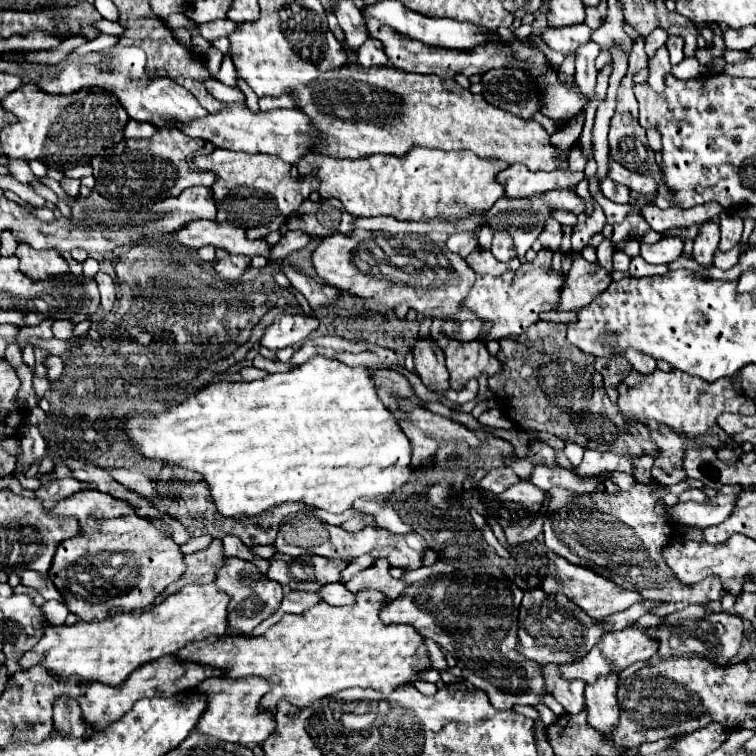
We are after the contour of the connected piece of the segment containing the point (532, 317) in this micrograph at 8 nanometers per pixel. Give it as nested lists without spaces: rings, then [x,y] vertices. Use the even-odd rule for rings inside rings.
[[[532,266],[522,278],[516,282],[504,282],[502,278],[494,276],[478,276],[476,284],[472,286],[468,298],[462,302],[464,306],[472,308],[484,322],[492,322],[490,334],[482,336],[484,342],[500,340],[506,336],[520,336],[528,326],[538,322],[538,314],[544,310],[552,310],[560,304],[560,292],[564,288],[566,272],[554,270],[552,266]]]

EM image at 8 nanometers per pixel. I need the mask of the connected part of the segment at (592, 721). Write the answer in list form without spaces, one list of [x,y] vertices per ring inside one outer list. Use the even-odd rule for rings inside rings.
[[[606,674],[606,678],[598,678],[594,684],[586,684],[586,708],[588,708],[588,724],[598,730],[608,742],[612,742],[612,730],[618,724],[620,708],[616,700],[618,690],[618,674]]]

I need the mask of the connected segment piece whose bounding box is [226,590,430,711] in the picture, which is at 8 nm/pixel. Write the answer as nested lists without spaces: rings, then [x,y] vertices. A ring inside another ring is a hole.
[[[360,590],[360,592],[356,592],[352,606],[338,606],[338,608],[336,608],[336,606],[330,606],[330,604],[326,604],[326,602],[320,602],[320,604],[308,608],[308,610],[302,612],[302,614],[284,614],[278,624],[274,624],[266,634],[262,634],[262,636],[258,636],[258,638],[226,636],[226,638],[230,638],[230,640],[236,640],[236,666],[228,668],[228,670],[230,670],[230,676],[232,676],[232,678],[252,676],[252,674],[256,674],[256,676],[278,676],[278,678],[280,678],[280,684],[260,700],[260,707],[270,711],[273,711],[277,703],[282,700],[288,700],[288,702],[292,702],[294,706],[310,706],[310,704],[314,704],[314,700],[320,700],[320,698],[324,698],[324,696],[328,696],[328,694],[334,694],[334,692],[340,692],[340,690],[346,690],[346,688],[354,688],[354,686],[358,686],[358,688],[372,688],[372,690],[374,690],[374,688],[398,688],[400,685],[411,684],[416,680],[421,681],[422,679],[418,673],[422,672],[422,670],[430,669],[430,656],[428,656],[428,650],[426,650],[424,638],[422,638],[410,624],[384,624],[378,614],[380,614],[380,610],[382,610],[386,604],[388,604],[388,598],[384,598],[384,594],[380,594],[378,590]]]

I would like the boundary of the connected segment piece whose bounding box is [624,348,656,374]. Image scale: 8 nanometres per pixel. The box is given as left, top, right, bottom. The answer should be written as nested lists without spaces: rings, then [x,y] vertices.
[[[624,350],[624,356],[630,360],[630,364],[634,366],[634,370],[642,372],[642,374],[650,374],[656,368],[656,360],[648,358],[648,354],[640,354],[640,350]]]

